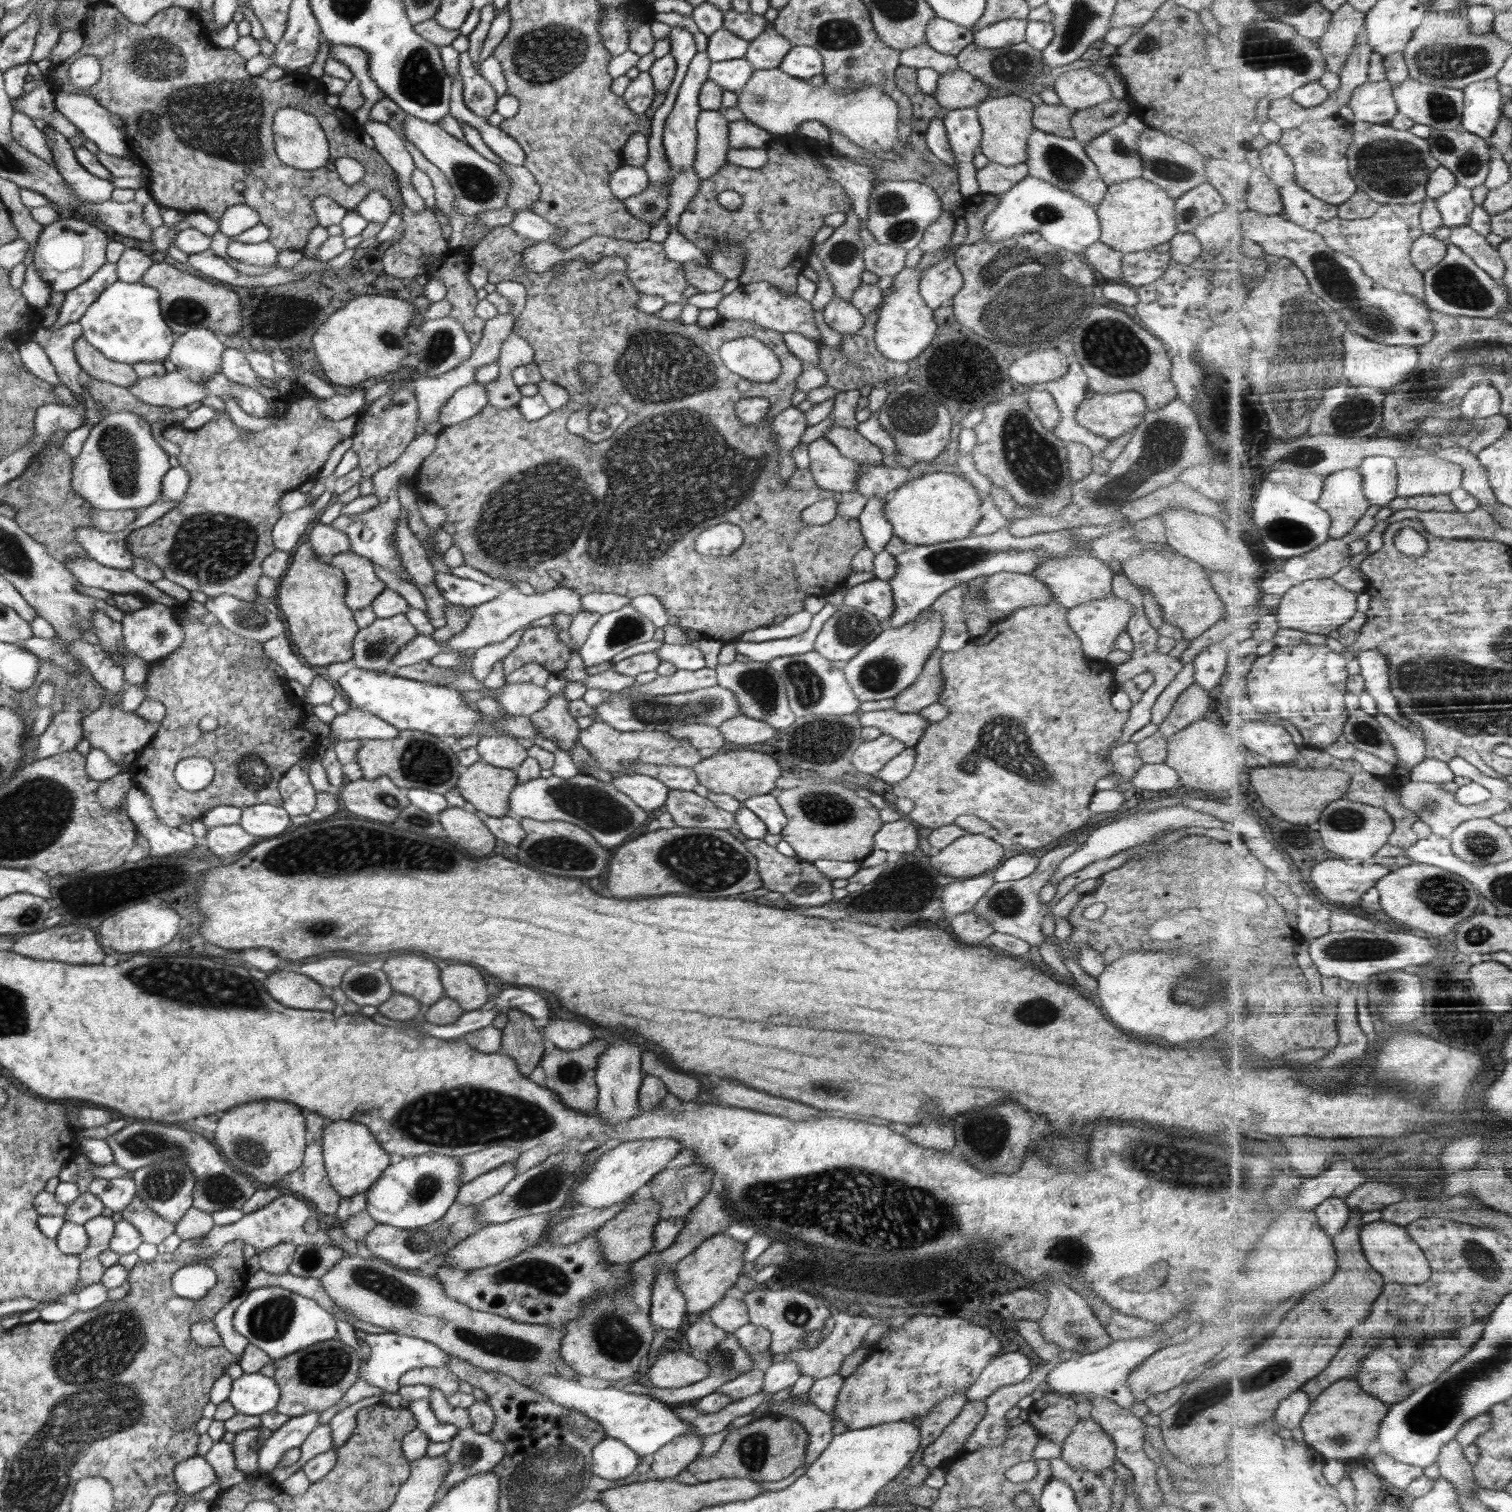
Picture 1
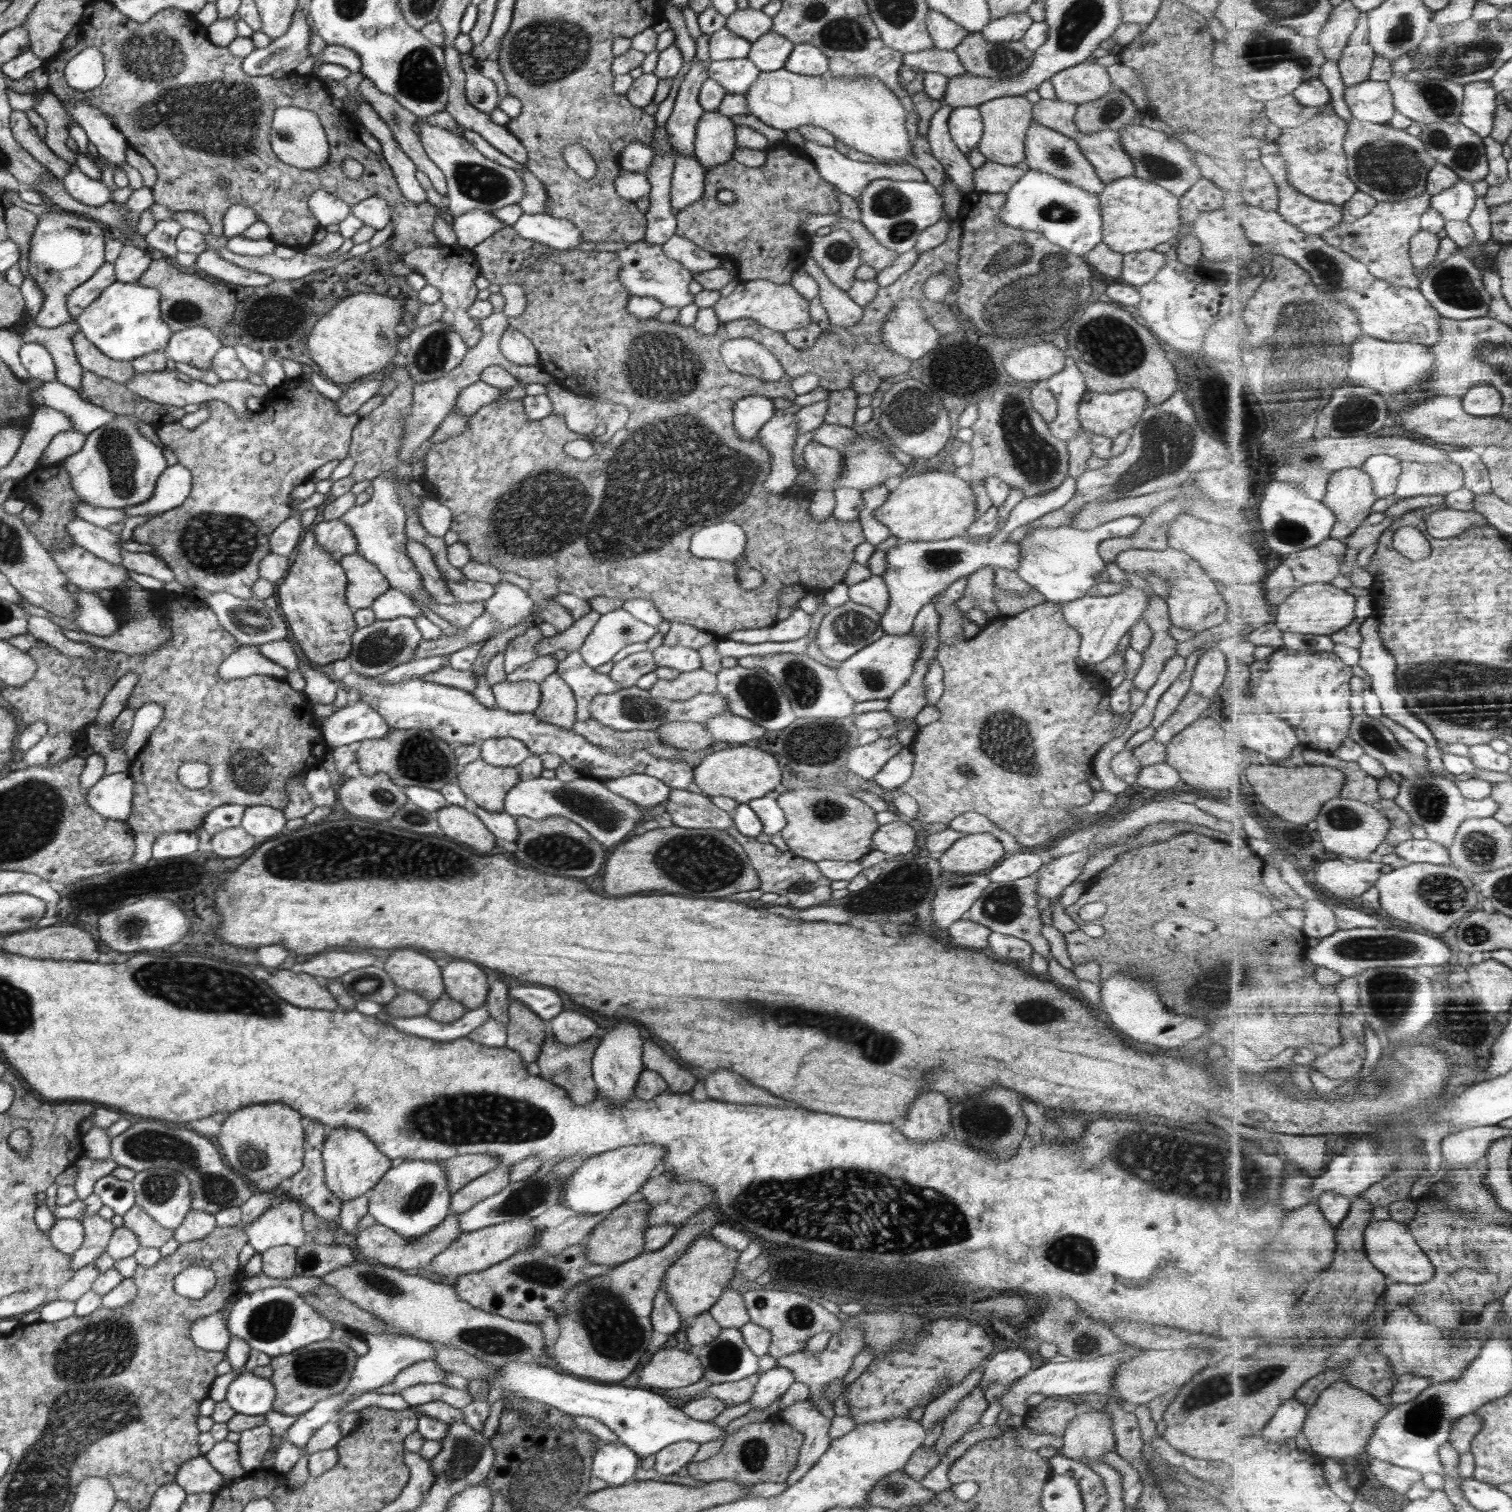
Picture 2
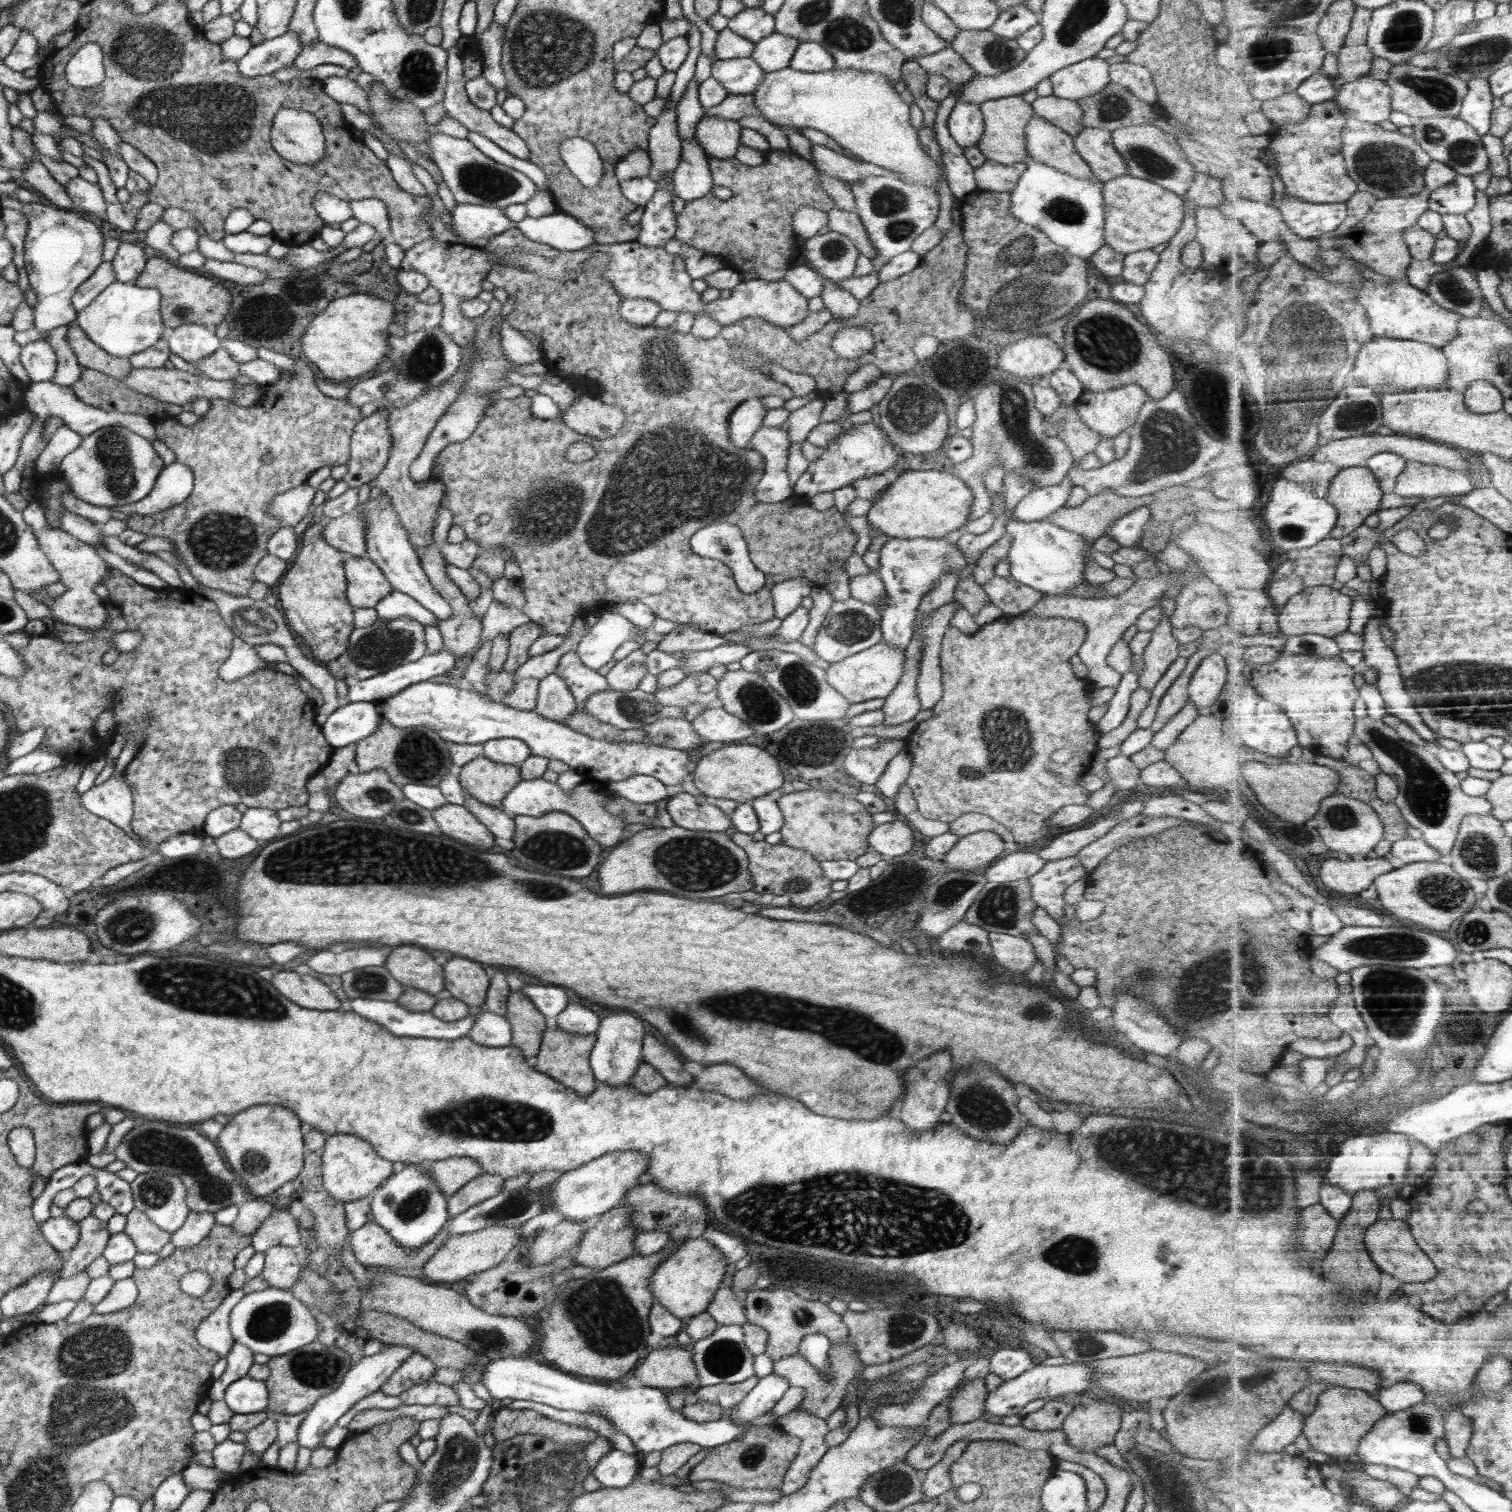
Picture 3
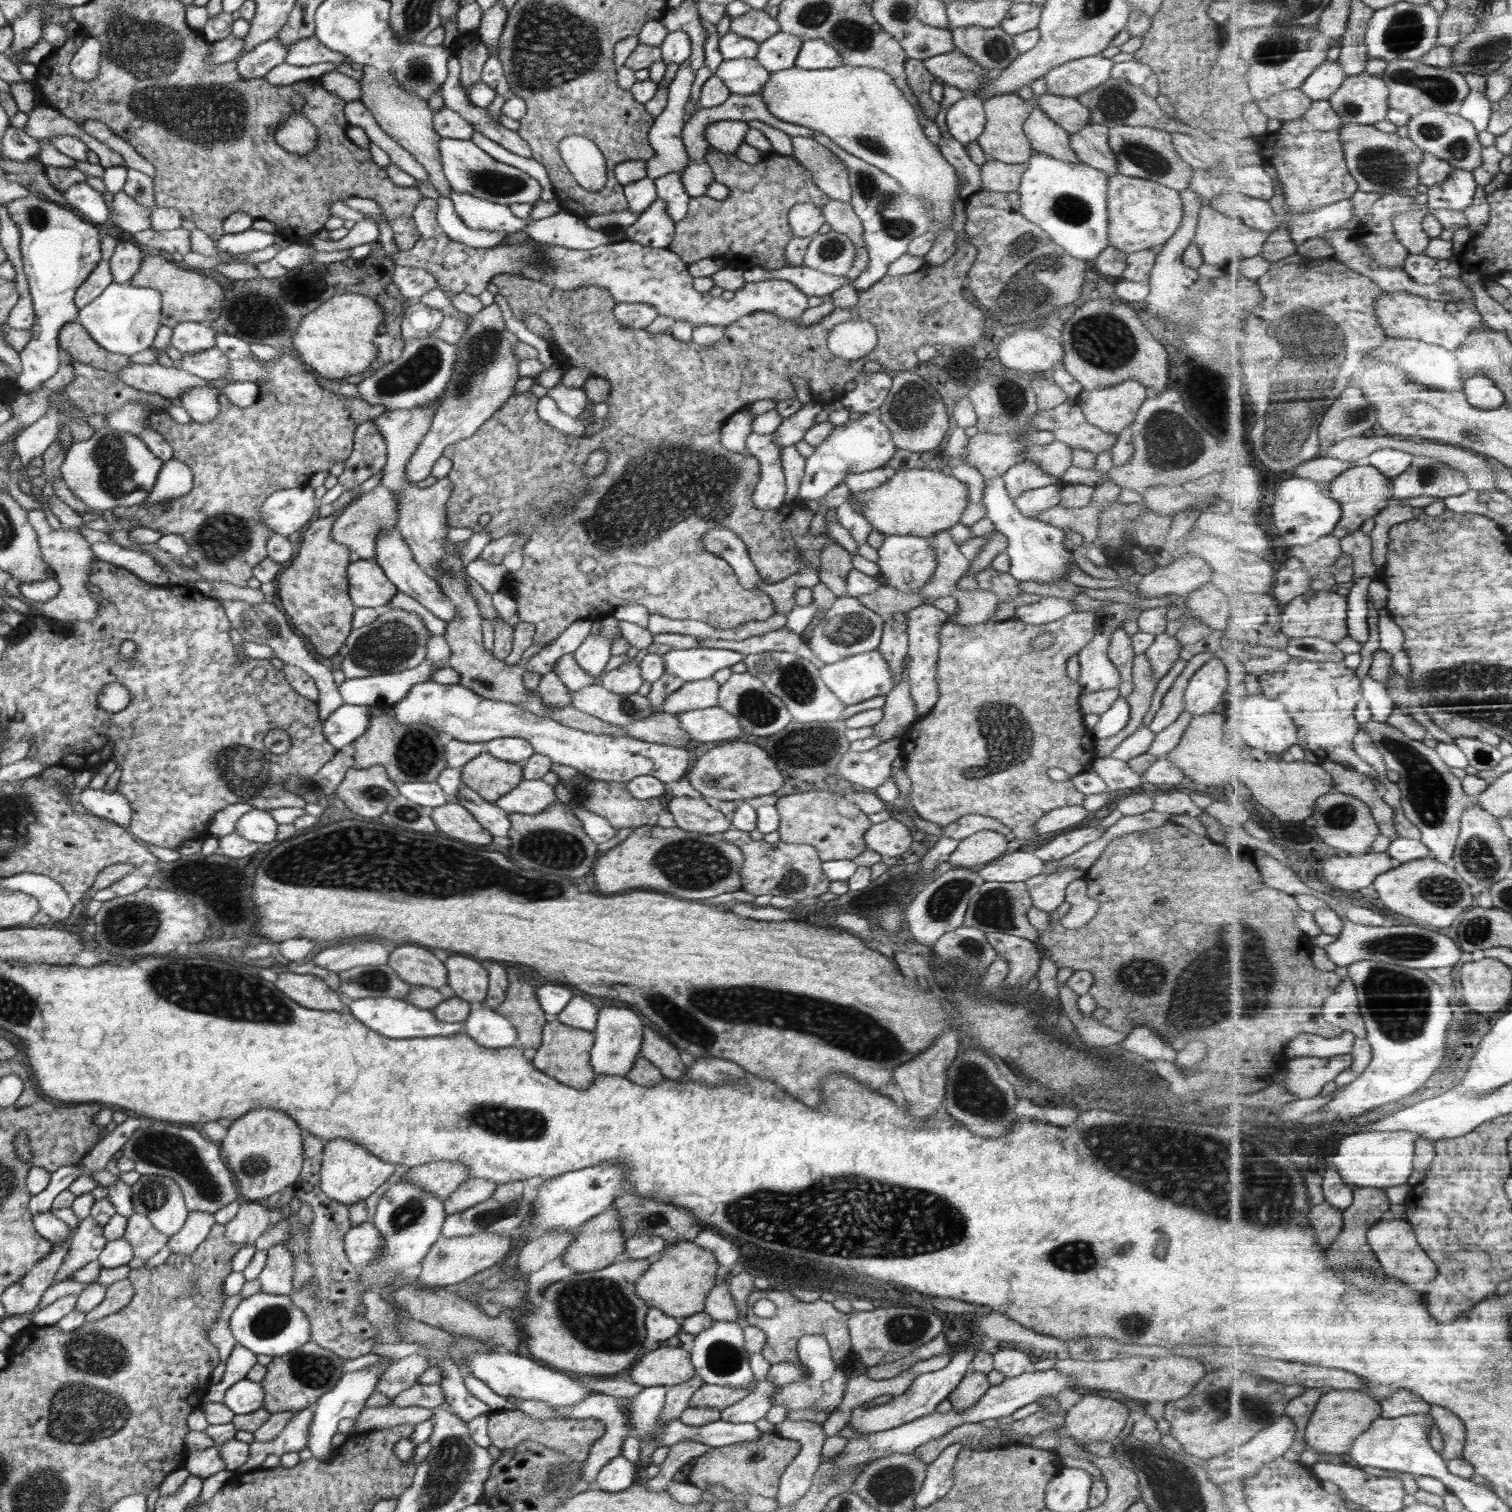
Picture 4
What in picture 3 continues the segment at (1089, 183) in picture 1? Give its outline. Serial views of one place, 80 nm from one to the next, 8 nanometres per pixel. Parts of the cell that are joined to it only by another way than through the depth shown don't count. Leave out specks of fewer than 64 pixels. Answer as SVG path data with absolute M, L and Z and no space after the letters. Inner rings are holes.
M1035 114L1025 128L1025 145L1036 162L1043 162L1074 178L1086 180L1093 176L1091 168L1076 152L1073 137Z

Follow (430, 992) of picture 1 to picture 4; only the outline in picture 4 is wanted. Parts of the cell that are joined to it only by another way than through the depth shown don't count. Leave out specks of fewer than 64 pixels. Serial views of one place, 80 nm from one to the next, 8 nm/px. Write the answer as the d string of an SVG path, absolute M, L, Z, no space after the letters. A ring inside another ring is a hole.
M406 943L397 947L389 954L387 964L410 985L439 989L447 984L445 964L432 952L420 946L410 946Z

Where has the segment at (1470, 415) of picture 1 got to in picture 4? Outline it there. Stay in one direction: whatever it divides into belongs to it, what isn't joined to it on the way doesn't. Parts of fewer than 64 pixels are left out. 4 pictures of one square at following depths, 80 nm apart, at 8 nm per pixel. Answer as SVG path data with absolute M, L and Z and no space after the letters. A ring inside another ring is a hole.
M1483 372L1466 382L1464 392L1470 403L1482 410L1495 410L1508 402L1508 397L1497 382Z

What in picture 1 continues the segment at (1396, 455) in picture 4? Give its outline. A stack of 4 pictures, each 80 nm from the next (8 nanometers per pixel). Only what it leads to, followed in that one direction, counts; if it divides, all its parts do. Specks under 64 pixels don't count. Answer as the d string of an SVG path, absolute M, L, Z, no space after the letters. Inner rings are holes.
M1377 455L1366 458L1359 469L1365 478L1365 493L1372 504L1388 507L1399 497L1399 469L1396 459Z

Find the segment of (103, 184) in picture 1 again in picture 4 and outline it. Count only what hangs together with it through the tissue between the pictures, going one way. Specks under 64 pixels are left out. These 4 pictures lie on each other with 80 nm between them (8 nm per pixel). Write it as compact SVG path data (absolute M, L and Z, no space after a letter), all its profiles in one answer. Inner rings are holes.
M86 181L71 185L63 193L69 207L89 222L102 224L109 221L108 206L100 193Z

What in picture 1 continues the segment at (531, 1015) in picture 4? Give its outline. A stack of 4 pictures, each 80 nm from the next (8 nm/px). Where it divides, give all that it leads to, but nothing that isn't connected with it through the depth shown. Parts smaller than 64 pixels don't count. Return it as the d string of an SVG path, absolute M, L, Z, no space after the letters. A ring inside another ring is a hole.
M516 1009L507 1012L508 1023L501 1029L500 1053L511 1056L526 1077L541 1063L544 1055L544 1029L540 1022Z

